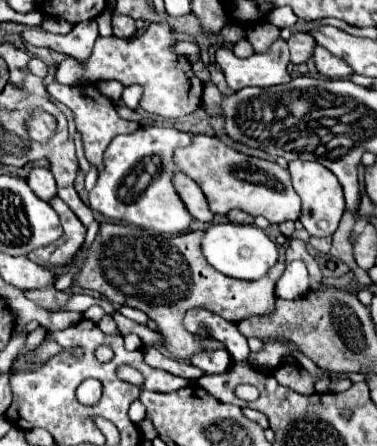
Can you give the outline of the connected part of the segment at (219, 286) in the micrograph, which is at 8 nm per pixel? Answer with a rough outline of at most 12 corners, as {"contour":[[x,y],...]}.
{"contour":[[100,223],[72,283],[144,311],[176,359],[222,349],[188,309],[268,315],[284,273],[218,275],[202,231]]}

